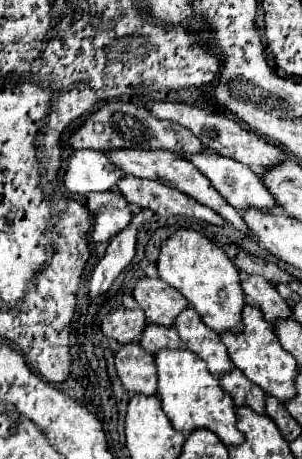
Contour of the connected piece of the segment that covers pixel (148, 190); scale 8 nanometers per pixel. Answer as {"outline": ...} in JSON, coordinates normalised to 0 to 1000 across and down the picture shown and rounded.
{"outline":[[[414,381],[414,390],[387,399],[387,412],[414,425],[414,434],[427,434],[427,442],[500,455],[520,468],[613,468],[705,490],[745,486],[705,455],[573,407],[546,407],[540,399],[493,399],[487,390],[440,390],[440,381]]]}

